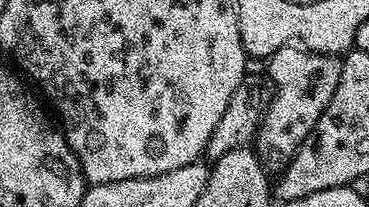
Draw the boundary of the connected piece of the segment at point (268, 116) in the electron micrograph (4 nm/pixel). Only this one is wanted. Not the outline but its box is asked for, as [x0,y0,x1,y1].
[254,45,342,173]

